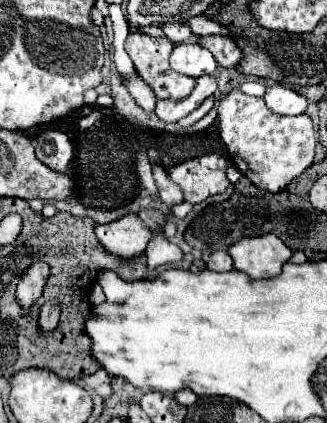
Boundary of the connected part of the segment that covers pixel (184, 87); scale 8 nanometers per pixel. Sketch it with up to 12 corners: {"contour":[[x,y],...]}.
{"contour":[[131,32],[125,50],[159,100],[183,100],[195,78],[169,66],[175,44]]}

